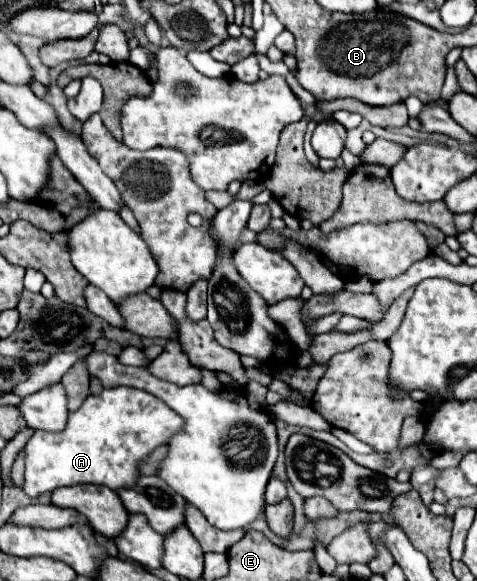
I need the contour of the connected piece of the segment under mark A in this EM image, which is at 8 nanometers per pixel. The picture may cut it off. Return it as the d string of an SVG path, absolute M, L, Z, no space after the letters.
M115 386L103 390L99 396L87 396L79 410L69 414L63 432L39 432L31 436L25 446L25 484L23 490L29 498L37 498L45 492L53 492L63 486L77 484L103 484L111 490L131 488L141 476L141 462L161 444L167 444L175 432L183 430L183 418L173 412L157 396L129 386Z

